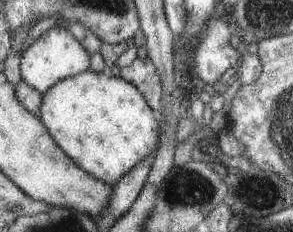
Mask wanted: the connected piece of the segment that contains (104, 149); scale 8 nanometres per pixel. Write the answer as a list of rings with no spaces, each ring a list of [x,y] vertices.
[[[90,69],[59,81],[44,93],[38,116],[43,120],[43,125],[50,131],[59,147],[66,151],[67,155],[83,168],[83,171],[112,185],[143,162],[143,159],[158,151],[160,144],[161,123],[156,110],[147,103],[142,91],[120,76],[109,77],[103,72]]]

